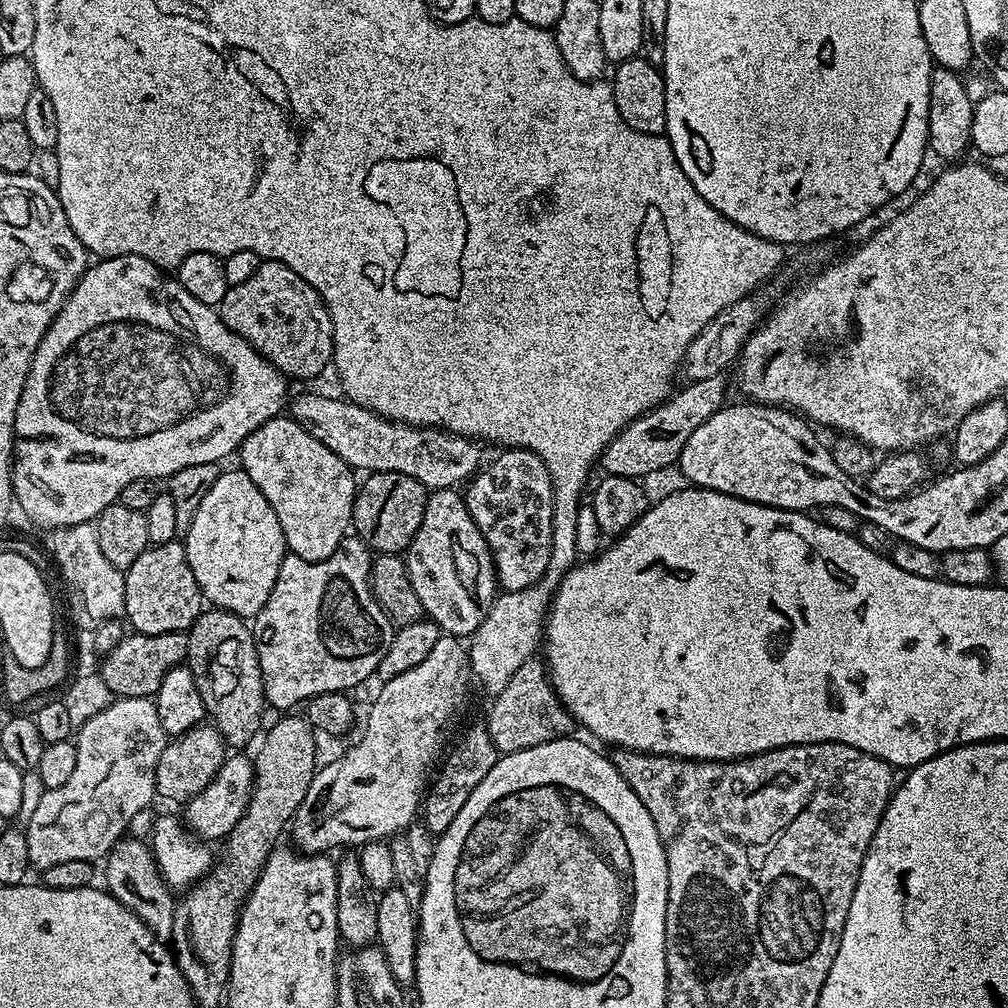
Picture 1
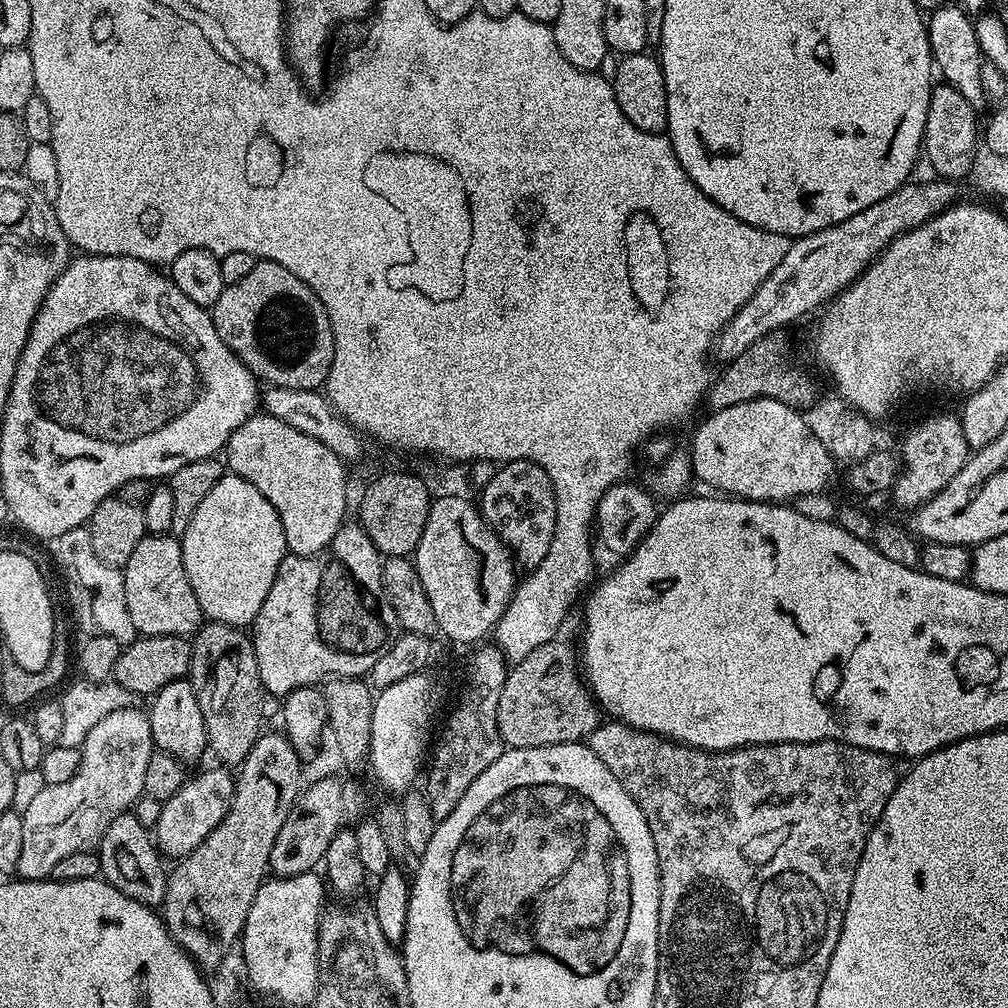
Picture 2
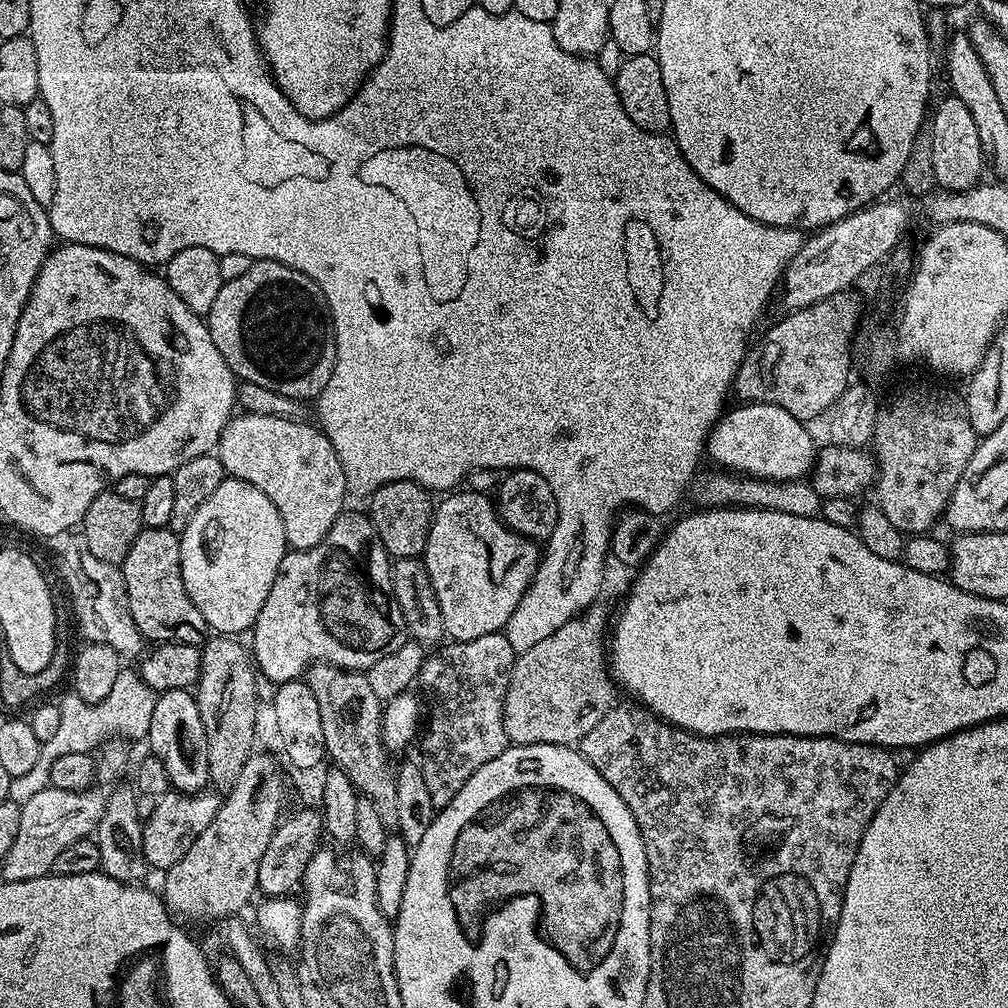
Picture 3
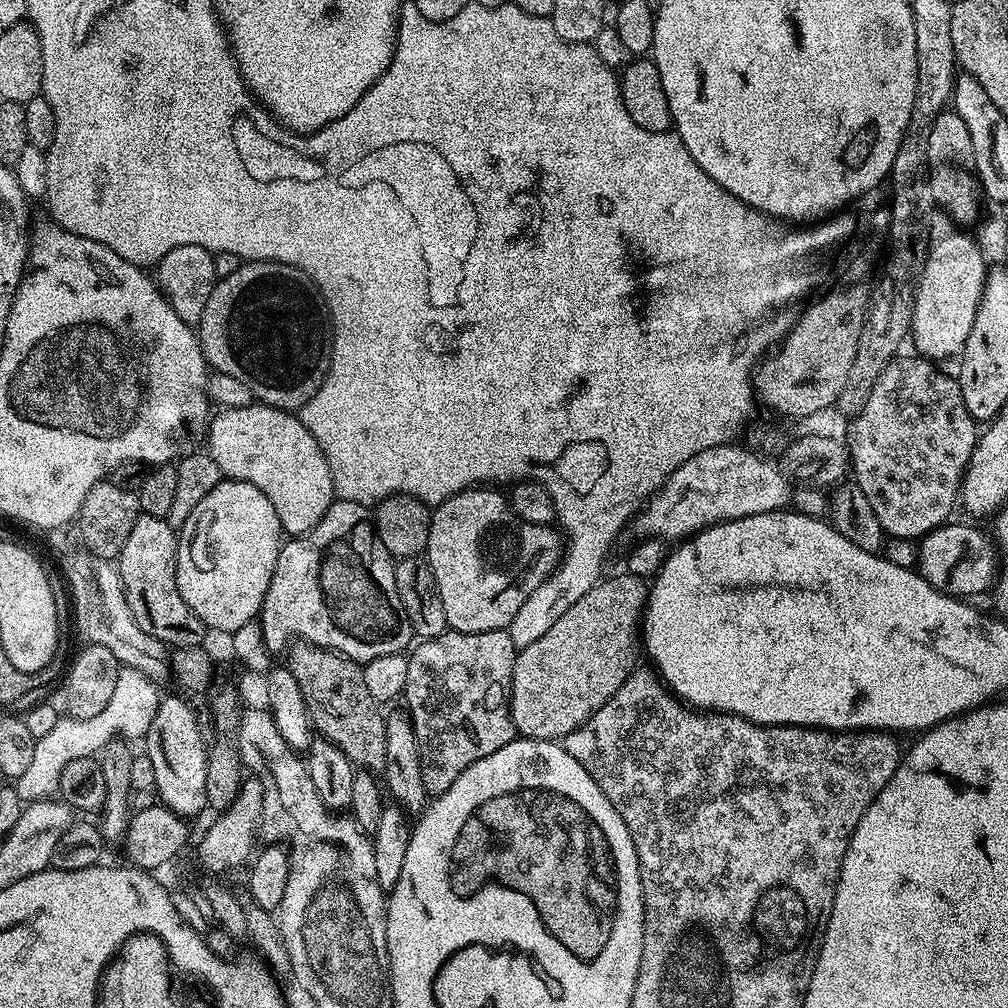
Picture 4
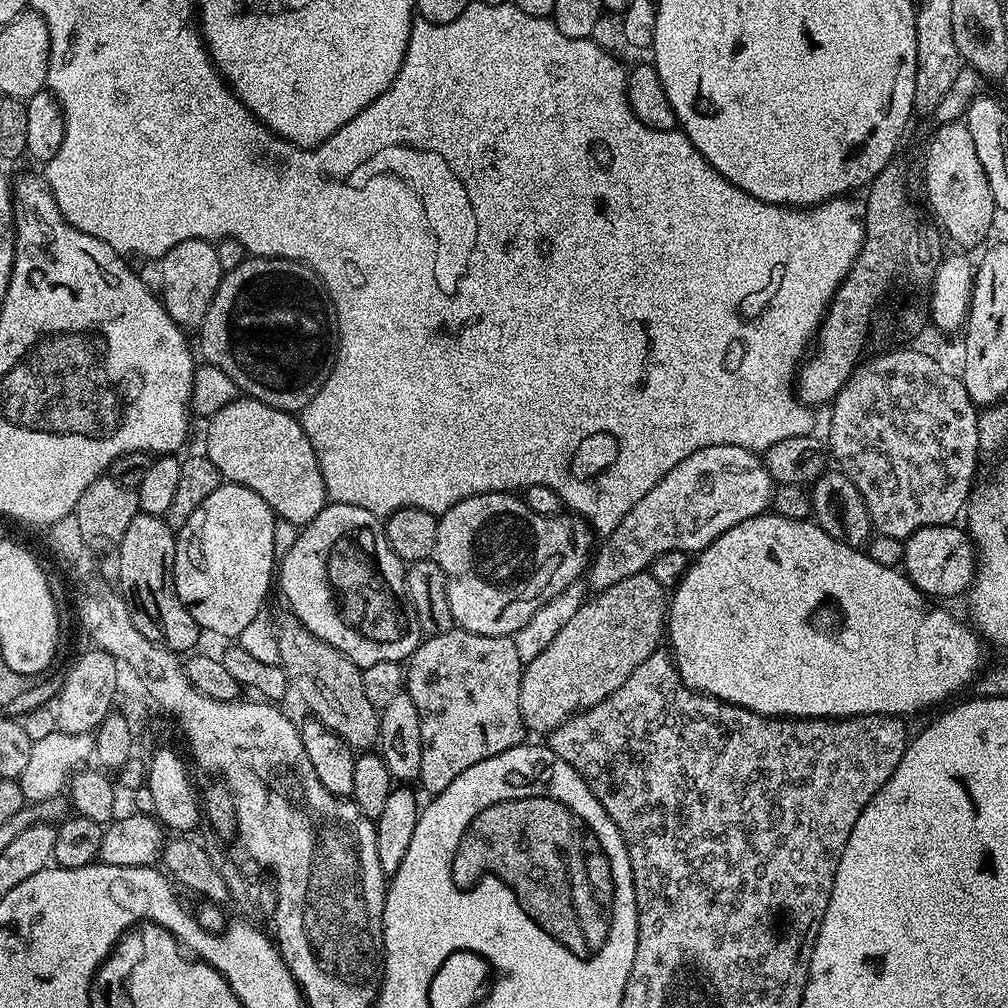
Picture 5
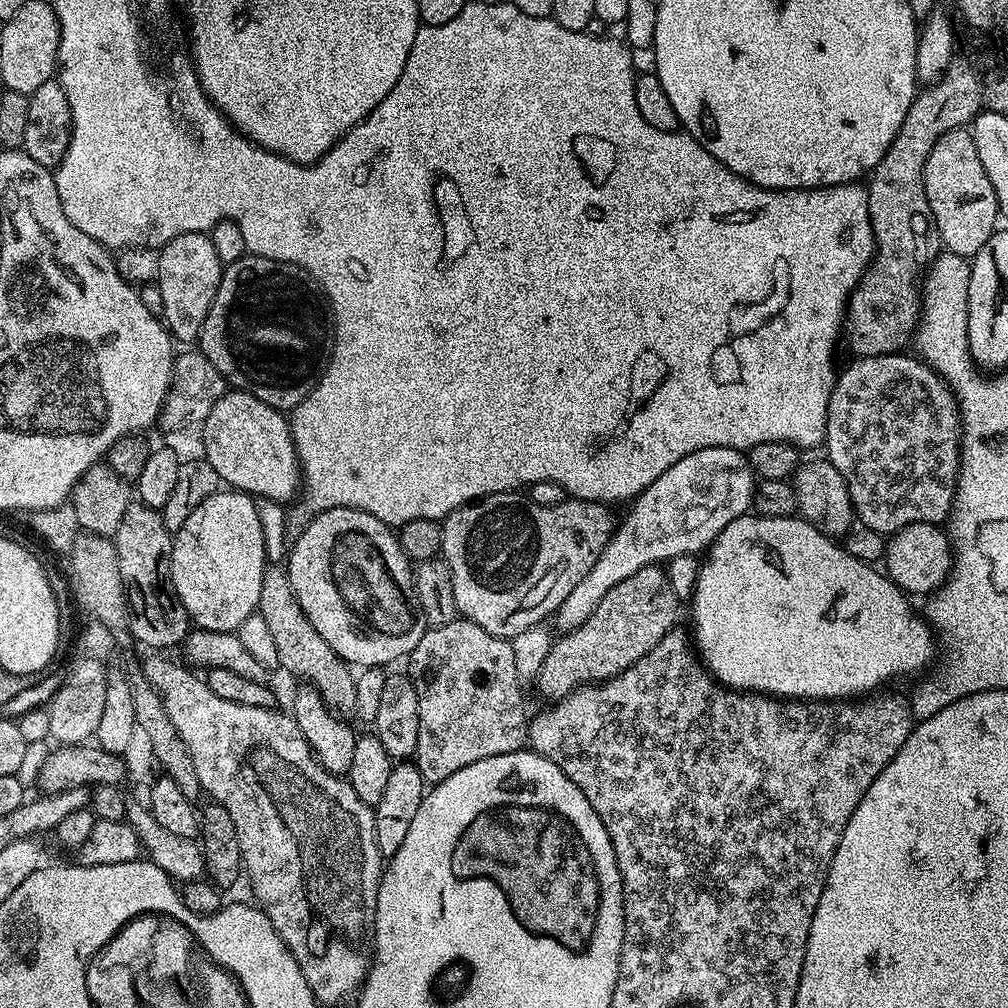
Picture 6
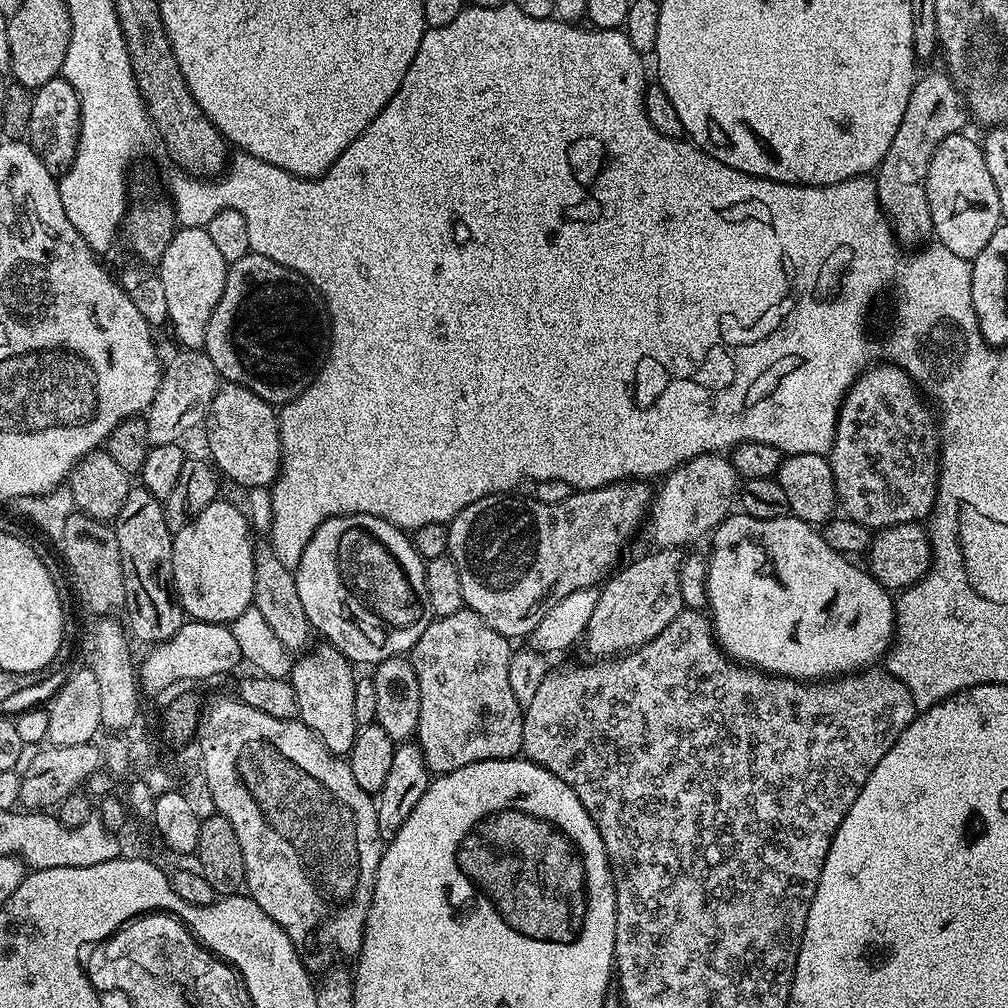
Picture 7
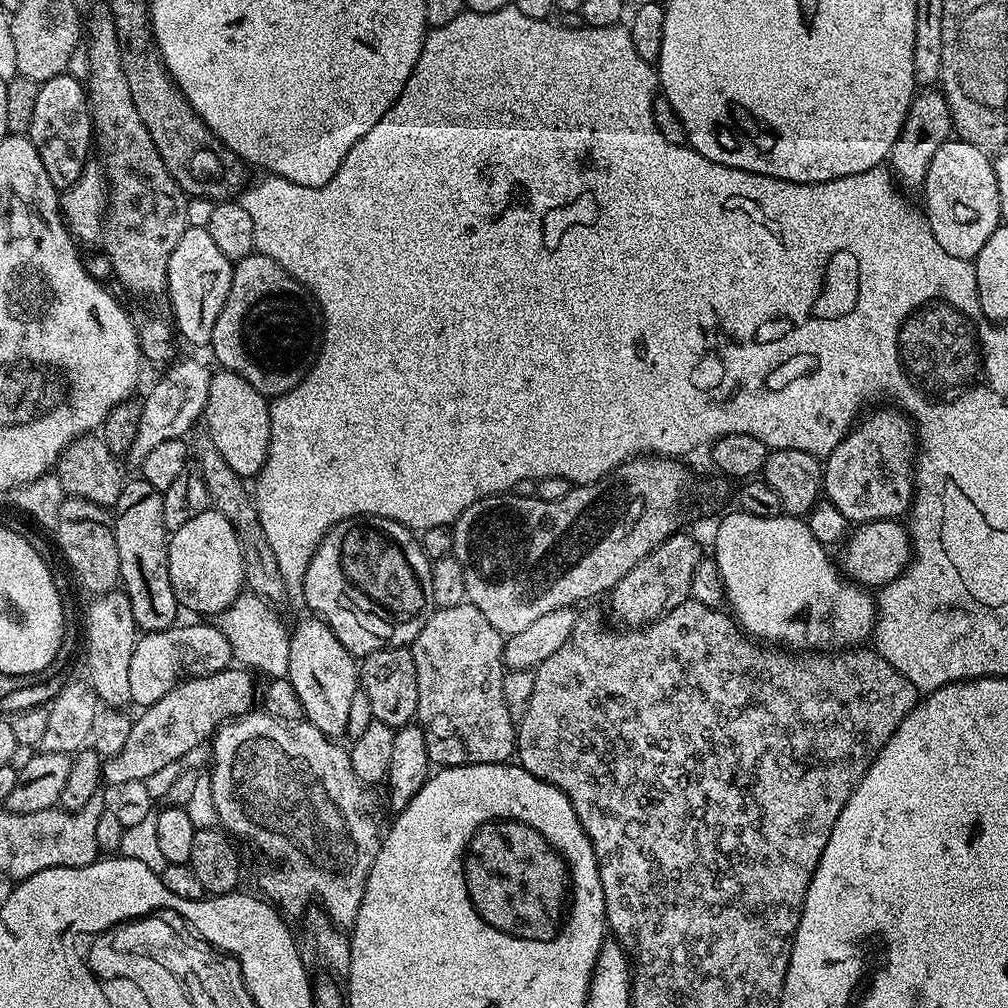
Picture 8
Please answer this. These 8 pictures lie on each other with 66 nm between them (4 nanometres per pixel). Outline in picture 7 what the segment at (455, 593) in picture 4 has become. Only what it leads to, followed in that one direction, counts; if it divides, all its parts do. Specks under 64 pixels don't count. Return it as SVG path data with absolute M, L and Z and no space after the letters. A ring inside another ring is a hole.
M637 478L633 481L622 480L614 484L608 484L604 488L595 488L585 492L576 490L573 491L570 498L566 498L566 502L554 502L553 504L547 504L535 498L523 500L522 497L516 496L517 494L501 494L487 496L470 506L466 506L448 524L448 555L458 566L458 578L462 578L462 598L465 605L471 608L473 612L477 612L490 627L498 630L498 634L509 638L515 638L515 636L527 637L536 629L538 622L542 622L542 618L550 610L550 606L562 602L562 598L566 598L566 594L574 594L574 590L597 587L621 563L620 555L623 554L624 547L631 542L636 527L639 524L641 527L645 523L646 513L654 499L653 489L651 487L648 489L644 484L647 483L643 479Z

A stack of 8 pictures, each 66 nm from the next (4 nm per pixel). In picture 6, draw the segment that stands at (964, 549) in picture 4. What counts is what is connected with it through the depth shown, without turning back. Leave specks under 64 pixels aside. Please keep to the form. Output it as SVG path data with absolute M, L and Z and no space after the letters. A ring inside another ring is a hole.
M914 522L890 536L882 559L882 568L909 597L924 598L948 581L953 563L952 541L948 539L947 531L939 523Z

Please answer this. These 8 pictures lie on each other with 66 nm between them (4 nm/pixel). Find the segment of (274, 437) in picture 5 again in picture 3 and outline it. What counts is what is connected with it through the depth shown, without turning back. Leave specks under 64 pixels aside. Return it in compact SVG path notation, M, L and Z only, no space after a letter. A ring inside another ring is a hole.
M241 411L239 414L233 415L232 419L228 421L228 425L225 426L220 435L220 442L214 449L215 455L220 457L225 473L231 479L250 482L250 486L258 486L258 490L262 490L262 494L266 494L266 498L270 498L270 502L274 502L274 507L278 509L278 514L282 514L282 526L286 526L286 538L288 539L289 549L292 550L306 550L307 548L318 546L318 542L322 542L322 538L326 538L330 526L334 526L334 522L346 508L344 496L346 497L346 493L348 492L348 483L344 477L342 462L338 462L338 454L334 450L334 446L326 438L326 434L320 431L315 423L308 423L299 420L278 418L270 414L254 414L253 412Z

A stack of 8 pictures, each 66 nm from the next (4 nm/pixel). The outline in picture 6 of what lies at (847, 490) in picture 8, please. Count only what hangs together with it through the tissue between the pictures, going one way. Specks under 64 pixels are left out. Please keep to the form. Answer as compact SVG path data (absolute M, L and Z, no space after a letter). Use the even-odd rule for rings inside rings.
M907 353L894 355L878 355L857 357L852 364L839 373L836 385L832 388L827 412L827 434L824 450L826 458L831 462L842 478L846 479L847 490L850 491L853 513L857 521L868 529L891 536L906 525L914 522L927 524L943 523L952 508L953 495L956 492L956 482L960 472L960 433L962 431L962 417L960 415L959 400L952 392L952 388L929 365L917 357L910 357Z

